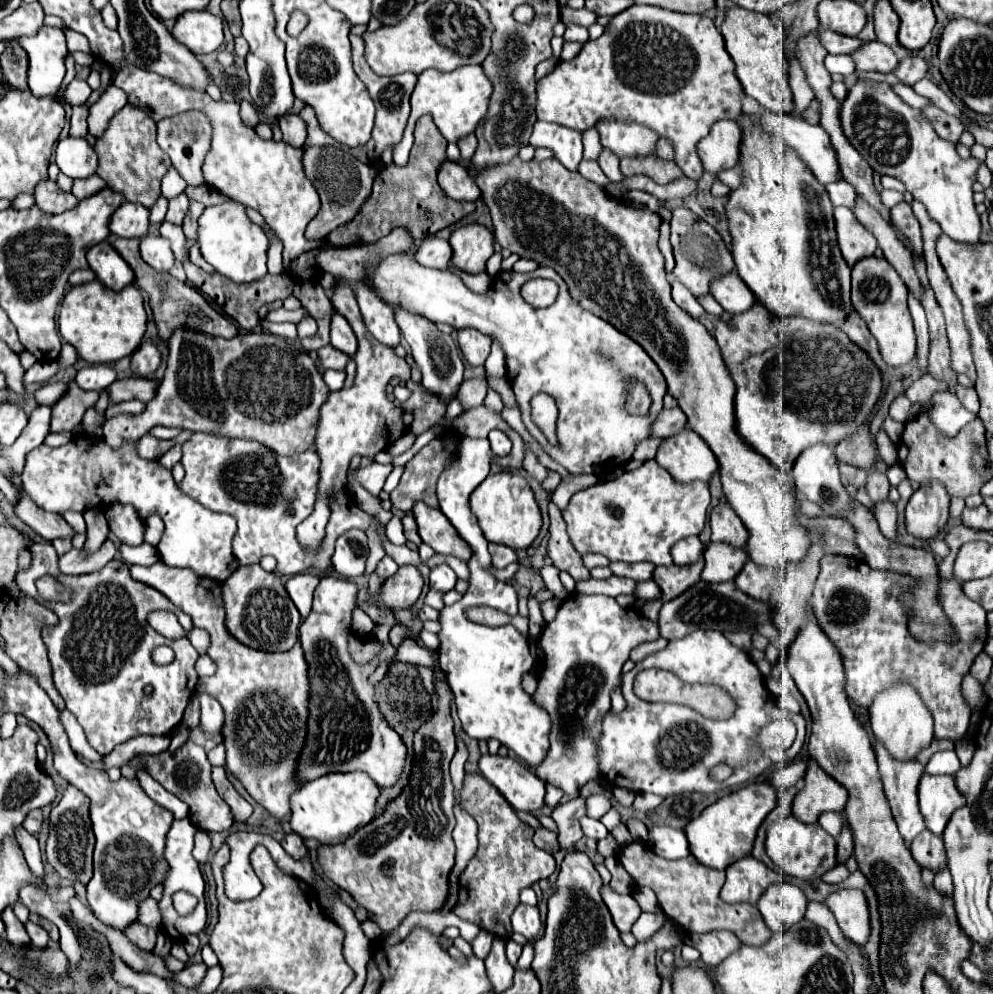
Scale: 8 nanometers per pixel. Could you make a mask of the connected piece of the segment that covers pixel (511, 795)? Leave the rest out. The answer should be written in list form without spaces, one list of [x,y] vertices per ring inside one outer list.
[[[485,754],[479,758],[481,774],[521,812],[537,812],[545,806],[545,782],[513,758]]]

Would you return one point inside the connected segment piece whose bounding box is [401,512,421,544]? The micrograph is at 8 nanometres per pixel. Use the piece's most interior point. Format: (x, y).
(409, 524)

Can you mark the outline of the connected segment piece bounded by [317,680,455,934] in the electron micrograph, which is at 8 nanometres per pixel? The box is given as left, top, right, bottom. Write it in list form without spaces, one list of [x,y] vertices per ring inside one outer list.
[[[435,682],[435,690],[439,694],[437,708],[429,722],[425,722],[413,736],[413,764],[409,774],[409,784],[401,790],[397,798],[393,798],[381,816],[373,818],[365,828],[359,828],[353,836],[345,842],[335,846],[319,846],[317,860],[323,874],[339,888],[347,890],[357,904],[373,914],[375,924],[383,932],[395,930],[401,920],[415,910],[421,912],[437,912],[443,908],[449,890],[449,872],[455,864],[455,844],[451,832],[455,828],[455,796],[453,796],[453,782],[449,776],[449,762],[455,754],[455,734],[453,734],[453,720],[451,720],[451,700],[453,692],[447,682]]]

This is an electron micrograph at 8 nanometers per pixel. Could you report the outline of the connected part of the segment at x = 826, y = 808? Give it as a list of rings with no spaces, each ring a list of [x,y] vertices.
[[[809,760],[805,786],[793,798],[793,816],[805,824],[815,824],[823,812],[843,812],[847,792],[823,768]]]

